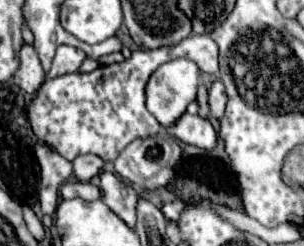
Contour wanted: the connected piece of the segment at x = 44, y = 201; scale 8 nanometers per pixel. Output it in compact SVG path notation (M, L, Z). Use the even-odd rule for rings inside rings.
M35 144L35 156L41 166L41 190L39 190L39 204L43 214L53 214L57 208L59 186L63 180L73 176L71 162L65 160L59 152L55 152L47 144Z

